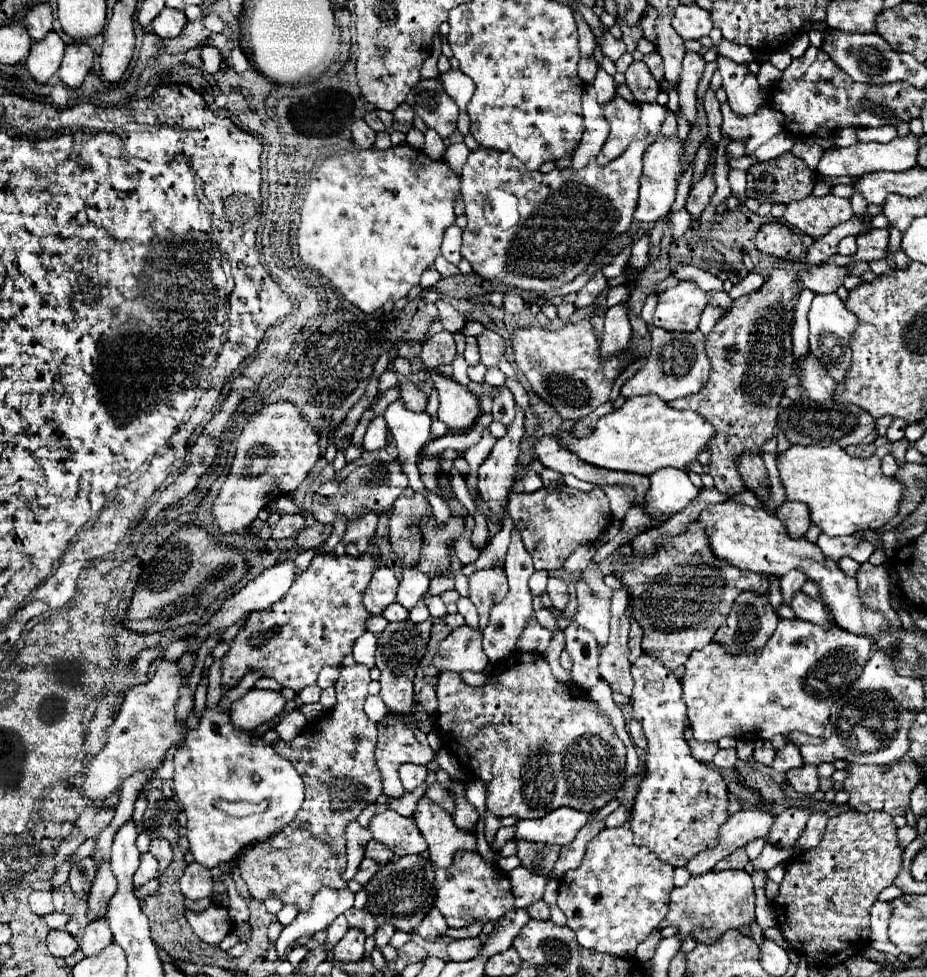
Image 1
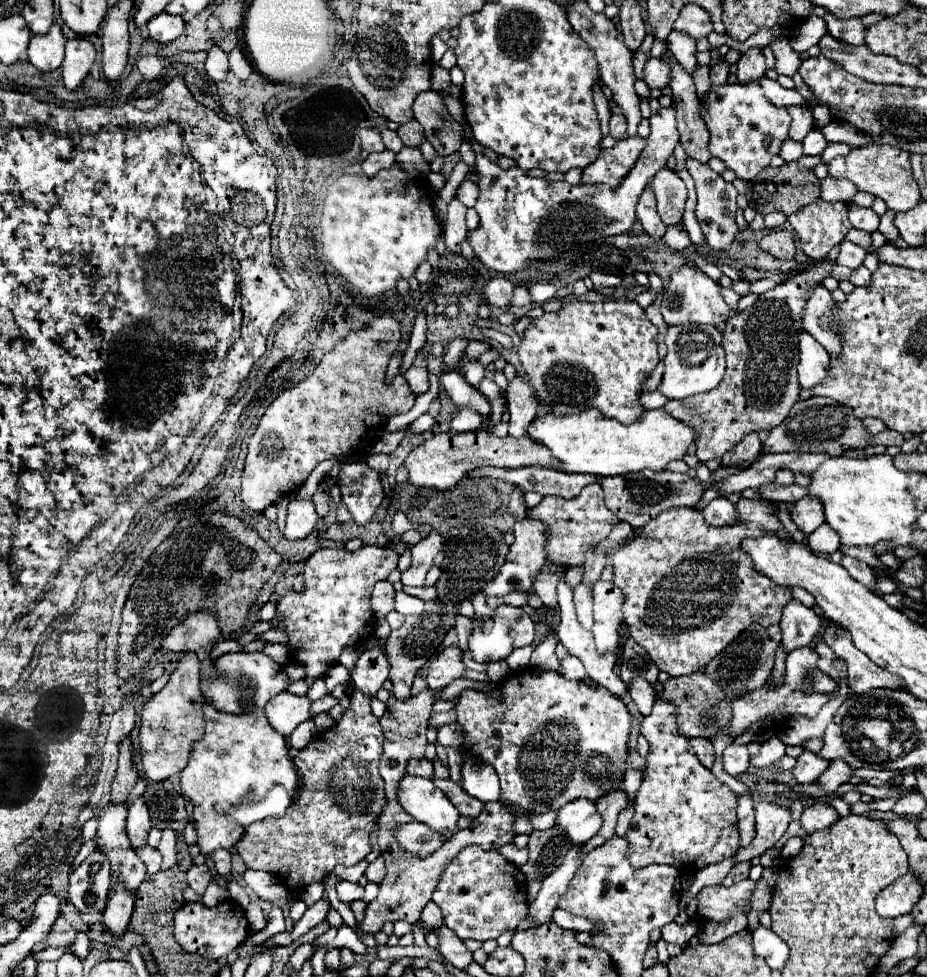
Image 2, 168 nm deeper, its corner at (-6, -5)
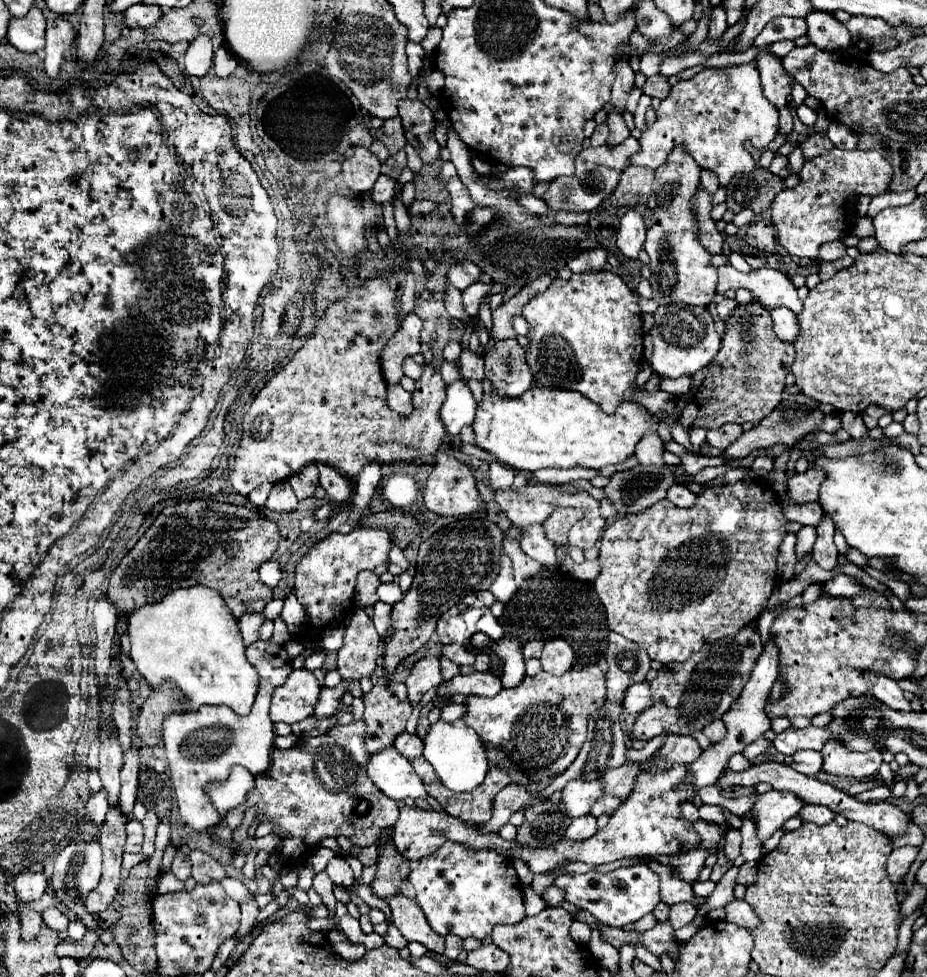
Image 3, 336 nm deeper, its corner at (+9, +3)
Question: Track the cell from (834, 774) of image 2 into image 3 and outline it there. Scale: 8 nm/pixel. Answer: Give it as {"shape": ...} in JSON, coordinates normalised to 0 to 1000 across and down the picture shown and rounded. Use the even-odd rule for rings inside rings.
{"shape":[[[895,756],[889,767],[889,789],[902,795],[917,795],[917,797],[934,797],[947,791],[951,781],[951,771],[945,767],[939,769],[917,769],[904,756]]]}

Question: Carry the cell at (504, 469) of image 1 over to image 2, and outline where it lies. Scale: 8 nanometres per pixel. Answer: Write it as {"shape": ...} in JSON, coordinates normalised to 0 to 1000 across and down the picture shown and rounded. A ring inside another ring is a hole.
{"shape":[[[560,386],[556,388],[556,392],[549,392],[545,406],[551,423],[549,447],[562,449],[564,445],[569,445],[569,437],[579,427],[579,406]]]}

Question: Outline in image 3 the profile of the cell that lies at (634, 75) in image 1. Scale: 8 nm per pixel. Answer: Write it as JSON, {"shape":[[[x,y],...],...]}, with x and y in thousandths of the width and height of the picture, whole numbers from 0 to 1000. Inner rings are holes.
{"shape":[[[703,77],[703,79],[699,79],[697,81],[697,87],[695,87],[695,95],[699,97],[699,99],[710,99],[710,101],[718,101],[721,97],[723,97],[723,91],[725,91],[725,87],[721,85],[721,79],[716,79],[716,77]]]}

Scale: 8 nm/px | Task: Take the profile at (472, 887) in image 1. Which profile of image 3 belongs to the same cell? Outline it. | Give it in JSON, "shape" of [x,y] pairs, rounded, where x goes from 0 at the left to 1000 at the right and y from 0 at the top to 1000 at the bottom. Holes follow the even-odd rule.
{"shape":[[[483,863],[483,867],[475,867],[470,875],[462,875],[462,879],[453,879],[451,885],[440,896],[442,904],[449,910],[449,924],[457,932],[464,949],[472,957],[492,957],[496,961],[522,961],[531,955],[531,949],[537,945],[559,945],[567,939],[563,924],[563,906],[557,896],[557,889],[550,879],[539,879],[539,875],[531,875],[531,871],[505,871],[503,867],[492,867],[492,863]]]}

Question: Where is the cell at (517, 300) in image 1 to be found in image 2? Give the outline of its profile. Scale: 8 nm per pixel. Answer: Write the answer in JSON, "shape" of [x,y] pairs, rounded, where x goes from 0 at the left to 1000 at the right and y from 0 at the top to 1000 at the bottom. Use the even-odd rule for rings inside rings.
{"shape":[[[532,284],[523,292],[523,306],[525,306],[525,310],[530,310],[534,314],[547,316],[551,312],[551,306],[553,306],[553,296],[556,296],[556,292],[549,286]]]}

